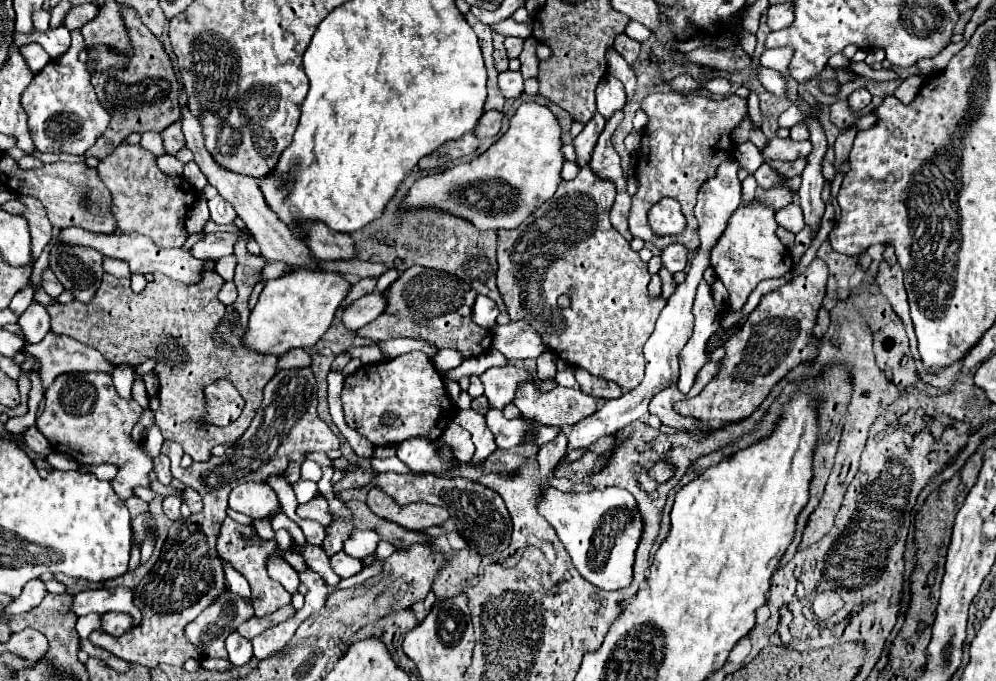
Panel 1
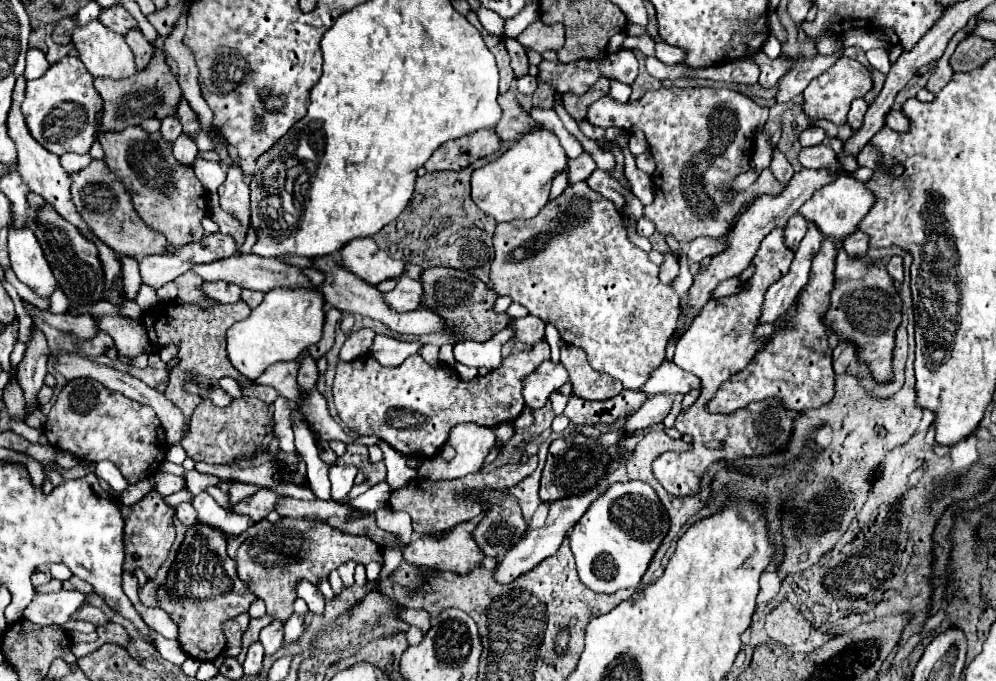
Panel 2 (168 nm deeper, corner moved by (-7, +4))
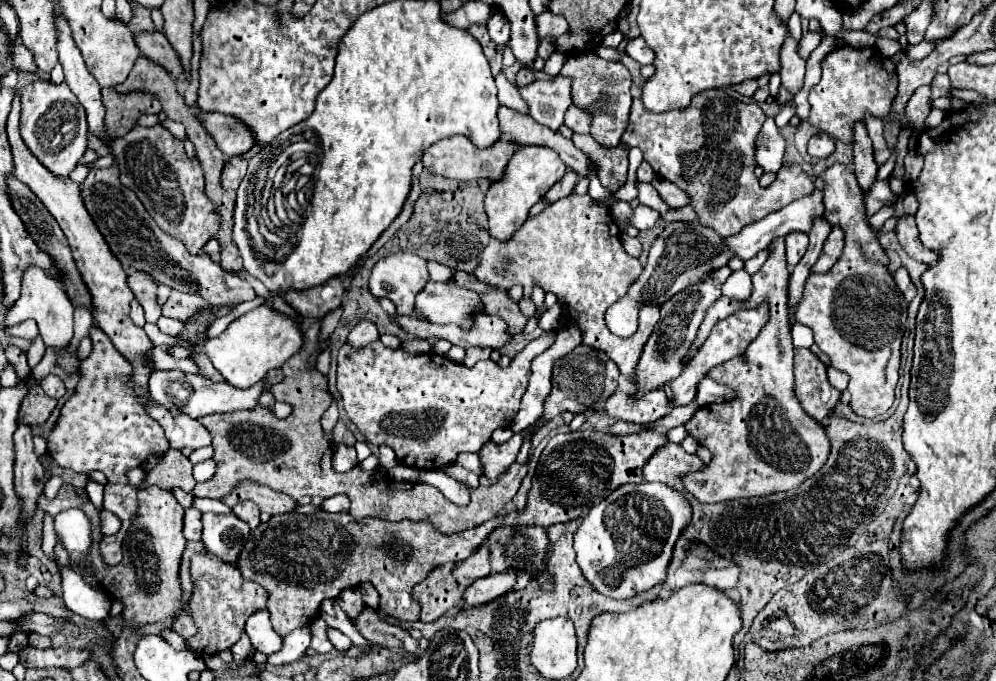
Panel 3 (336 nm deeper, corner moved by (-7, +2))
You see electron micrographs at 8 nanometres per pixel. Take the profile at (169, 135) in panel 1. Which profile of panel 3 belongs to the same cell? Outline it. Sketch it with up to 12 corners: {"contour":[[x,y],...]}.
{"contour":[[204,114],[204,128],[226,158],[256,144],[238,118]]}

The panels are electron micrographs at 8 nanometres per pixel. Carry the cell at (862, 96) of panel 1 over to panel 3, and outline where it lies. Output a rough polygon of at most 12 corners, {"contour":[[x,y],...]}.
{"contour":[[864,124],[854,128],[854,174],[860,188],[876,182],[872,140]]}

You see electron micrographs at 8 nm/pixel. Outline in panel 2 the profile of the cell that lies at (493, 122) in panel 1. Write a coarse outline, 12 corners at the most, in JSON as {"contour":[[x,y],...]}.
{"contour":[[512,90],[500,94],[502,118],[494,132],[502,140],[516,140],[534,128]]}

